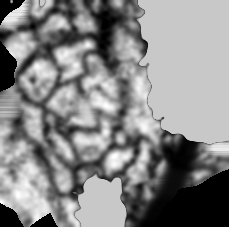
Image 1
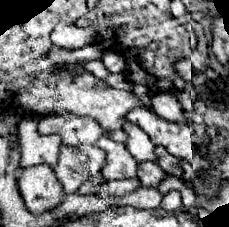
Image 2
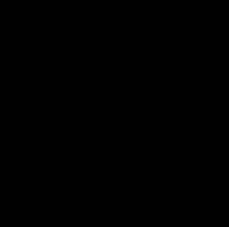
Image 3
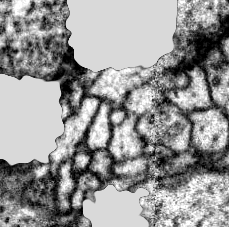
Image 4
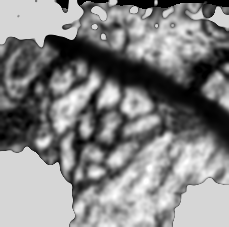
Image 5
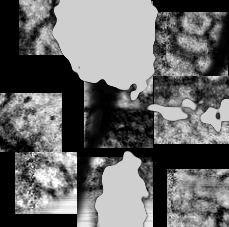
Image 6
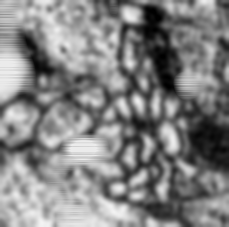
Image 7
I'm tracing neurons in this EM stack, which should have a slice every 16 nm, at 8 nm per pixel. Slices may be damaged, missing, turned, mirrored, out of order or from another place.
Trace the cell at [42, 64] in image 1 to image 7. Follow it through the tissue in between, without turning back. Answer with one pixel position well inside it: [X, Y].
[16, 125]

